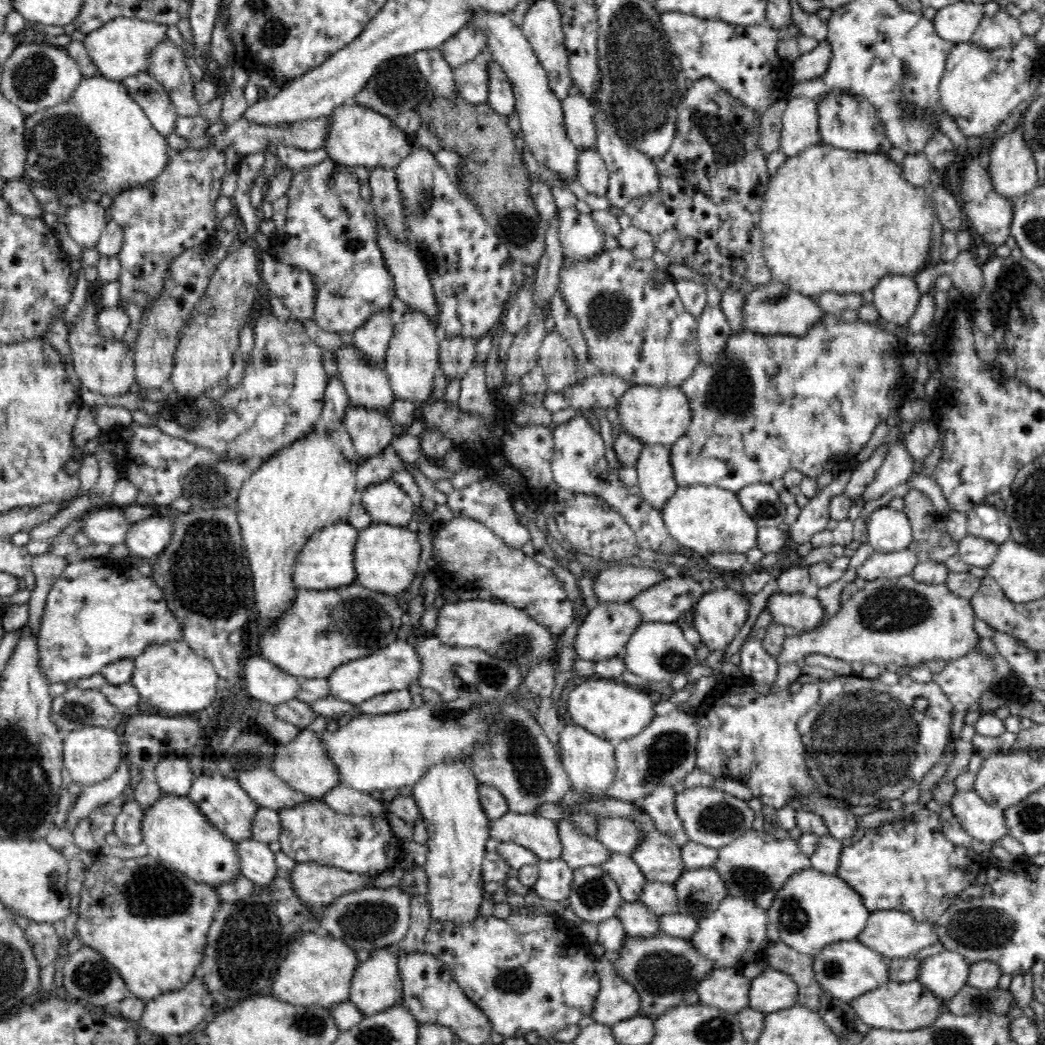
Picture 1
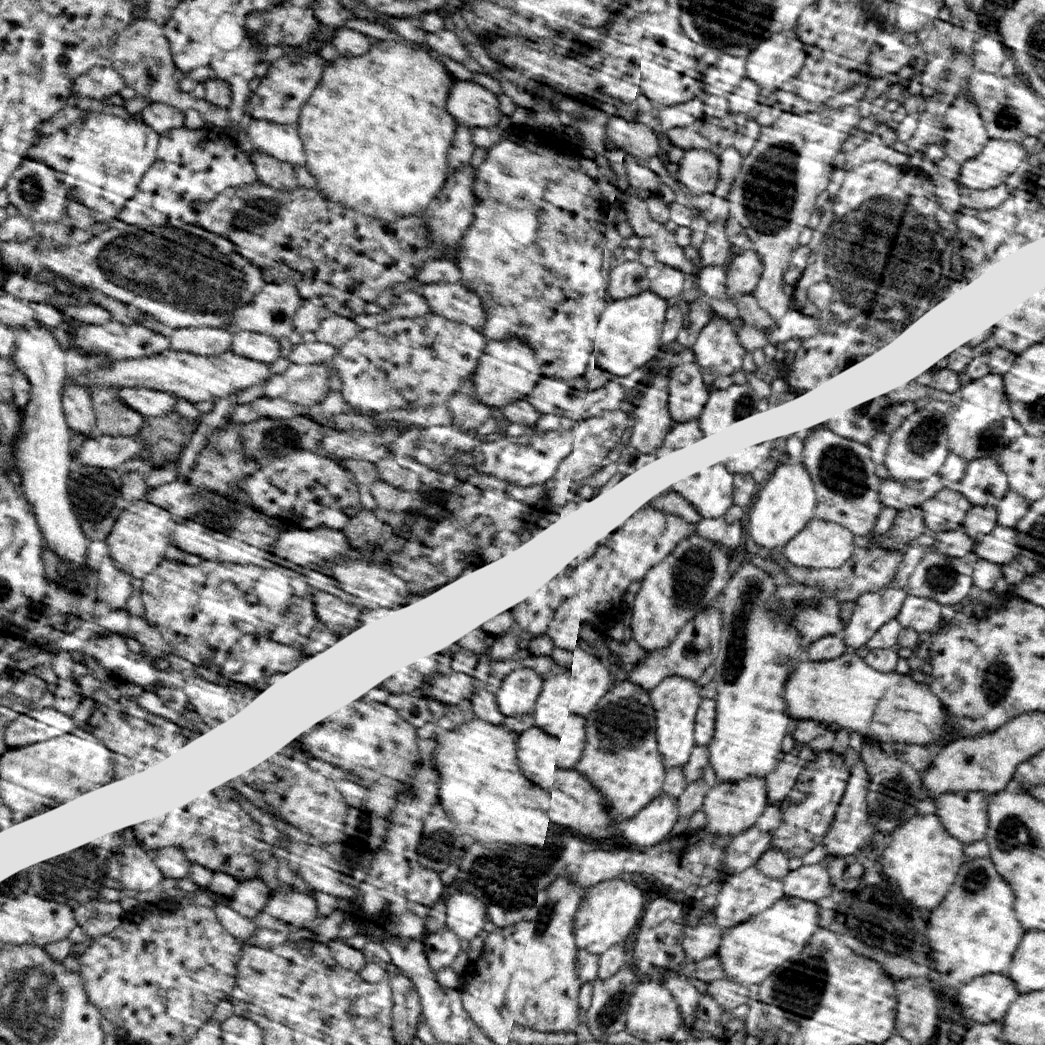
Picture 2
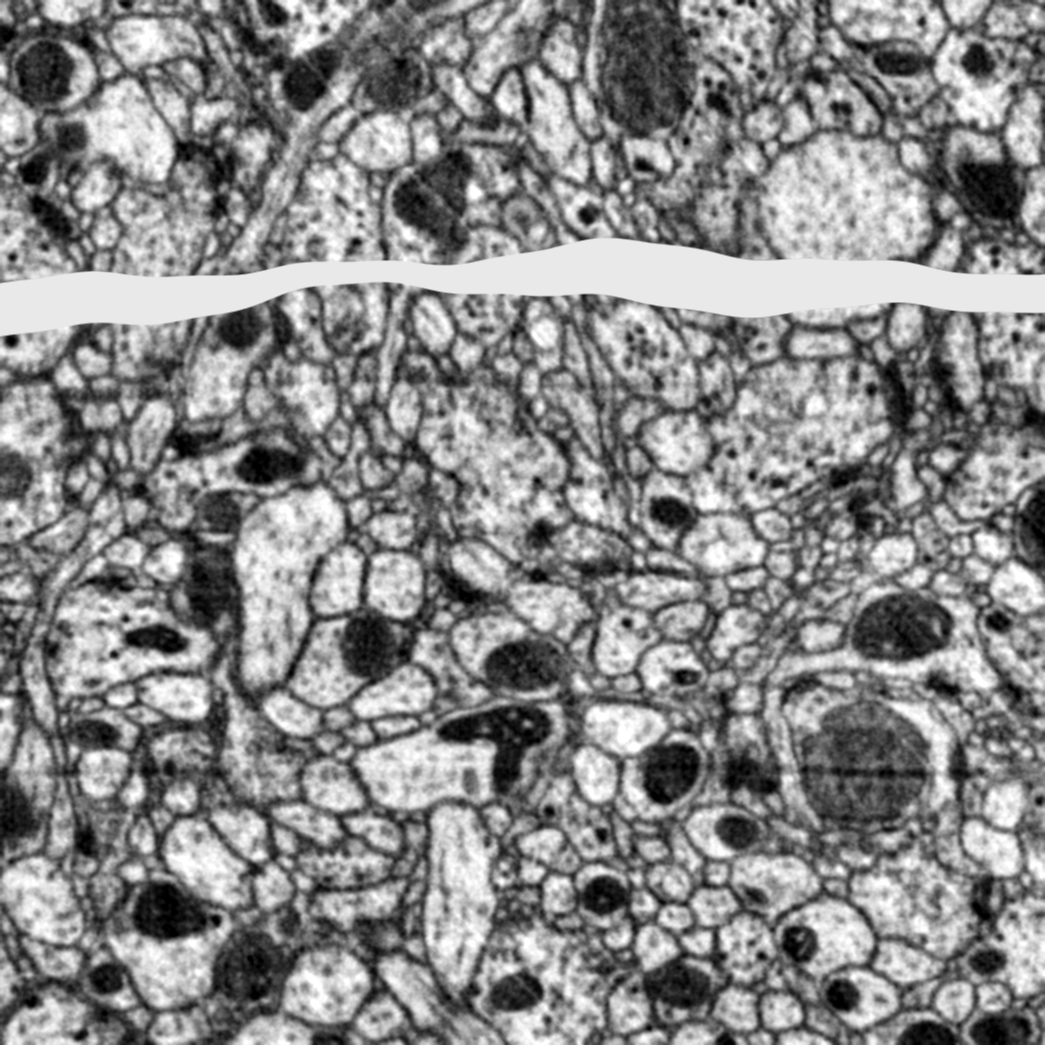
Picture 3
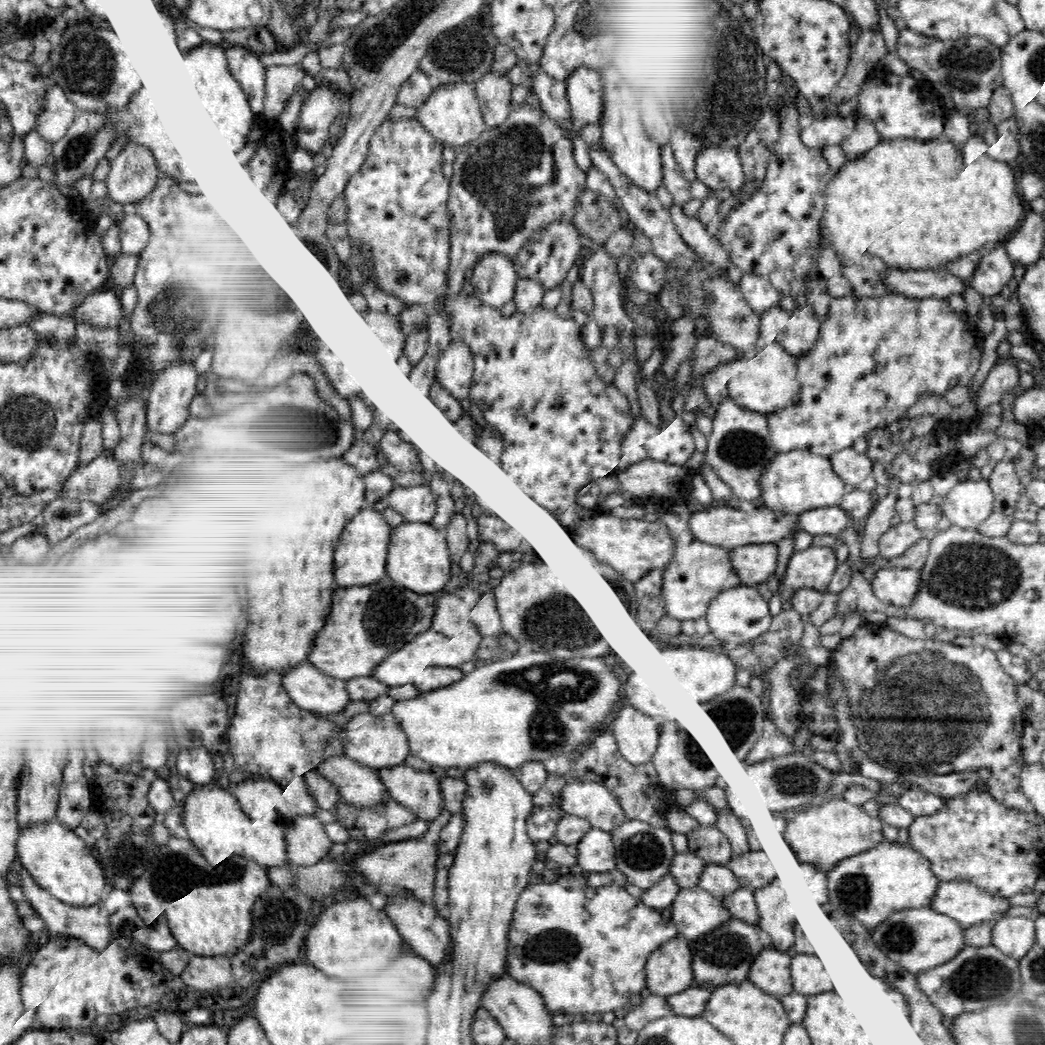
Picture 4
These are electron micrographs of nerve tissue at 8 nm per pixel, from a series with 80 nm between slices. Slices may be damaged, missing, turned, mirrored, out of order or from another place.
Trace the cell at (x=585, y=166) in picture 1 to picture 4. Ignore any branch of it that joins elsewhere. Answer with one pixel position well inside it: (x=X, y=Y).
(x=680, y=188)

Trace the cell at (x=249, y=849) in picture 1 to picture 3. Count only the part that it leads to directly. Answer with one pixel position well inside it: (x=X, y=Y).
(x=273, y=889)

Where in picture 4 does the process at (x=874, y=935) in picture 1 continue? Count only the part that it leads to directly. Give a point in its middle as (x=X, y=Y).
(x=970, y=905)

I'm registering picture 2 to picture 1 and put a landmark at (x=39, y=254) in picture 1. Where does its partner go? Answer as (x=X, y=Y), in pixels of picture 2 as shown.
(x=156, y=928)

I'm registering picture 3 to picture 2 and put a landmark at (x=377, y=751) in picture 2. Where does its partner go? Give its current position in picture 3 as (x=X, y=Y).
(x=285, y=415)

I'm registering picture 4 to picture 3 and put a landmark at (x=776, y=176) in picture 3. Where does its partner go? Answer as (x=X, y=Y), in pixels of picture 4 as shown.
(x=842, y=178)

